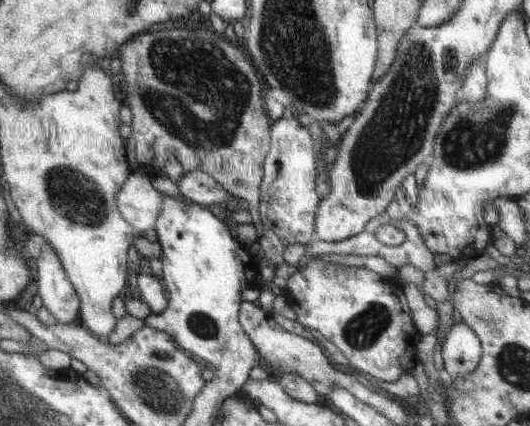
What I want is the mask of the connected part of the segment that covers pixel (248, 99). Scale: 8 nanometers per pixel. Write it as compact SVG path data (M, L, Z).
M169 29L169 31L150 31L141 32L129 39L124 44L121 44L118 48L121 59L121 70L119 72L123 77L123 81L118 79L119 90L126 100L126 105L129 106L133 119L131 123L131 137L126 139L127 148L125 153L128 154L128 161L132 167L138 168L141 172L157 172L161 173L165 163L175 154L179 162L183 165L183 170L187 171L203 171L209 173L219 184L223 184L231 195L242 198L249 203L251 209L251 216L255 225L260 227L260 216L258 208L260 207L262 191L261 184L264 183L264 164L263 159L265 155L270 152L269 149L269 129L272 126L269 125L269 117L267 117L267 107L265 101L263 101L263 87L261 87L261 79L257 75L257 69L251 65L251 61L245 57L245 53L238 47L235 47L235 43L231 45L229 41L225 41L223 37L215 35L213 31L207 31L207 29Z

